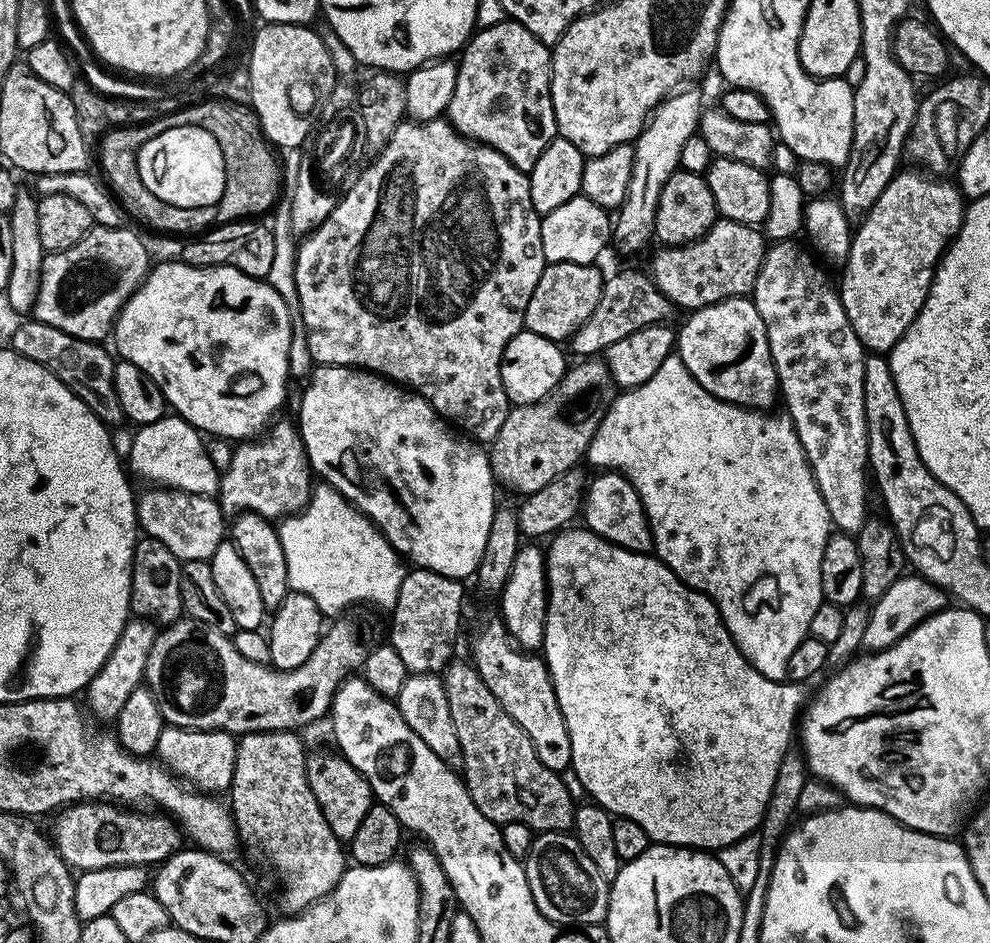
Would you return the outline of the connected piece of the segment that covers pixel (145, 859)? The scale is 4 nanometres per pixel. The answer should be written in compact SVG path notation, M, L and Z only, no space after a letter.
M77 802L57 811L54 816L56 821L52 824L52 836L50 832L50 840L56 843L53 844L54 851L63 858L69 869L76 868L80 872L97 872L104 867L159 866L181 851L182 829L173 817L156 810L127 812L124 808L127 807L116 802Z

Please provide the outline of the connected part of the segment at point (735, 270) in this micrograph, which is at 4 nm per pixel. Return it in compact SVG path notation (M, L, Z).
M720 218L701 240L659 250L650 267L652 280L677 309L695 310L751 293L763 264L766 237L759 227Z

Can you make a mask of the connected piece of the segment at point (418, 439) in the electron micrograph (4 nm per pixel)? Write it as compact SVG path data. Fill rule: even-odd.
M320 366L312 372L307 381L308 389L300 400L300 420L298 427L304 440L304 448L308 452L308 462L312 465L313 473L323 483L345 496L364 516L369 516L373 524L385 538L388 539L405 561L411 562L418 568L429 568L443 576L457 578L471 577L480 564L482 550L486 550L486 534L490 534L490 522L494 518L494 510L498 503L496 497L497 481L492 474L492 461L489 453L484 452L479 443L471 438L465 438L447 420L441 418L432 409L432 403L423 400L421 396L383 376L377 376L362 368L337 368L335 366Z

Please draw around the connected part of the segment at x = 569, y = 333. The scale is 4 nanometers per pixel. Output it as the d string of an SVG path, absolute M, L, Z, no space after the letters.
M545 263L542 278L538 278L538 286L534 286L534 294L530 294L530 303L526 305L525 329L547 340L571 341L582 322L586 322L586 318L594 314L594 306L598 306L602 298L606 276L596 268L598 267L595 263Z

